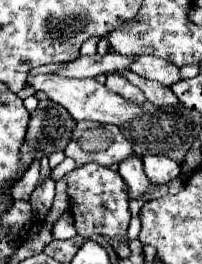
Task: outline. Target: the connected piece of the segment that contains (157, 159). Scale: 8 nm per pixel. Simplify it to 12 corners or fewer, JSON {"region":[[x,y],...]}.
{"region":[[163,155],[143,159],[153,185],[165,185],[181,175],[179,163]]}

